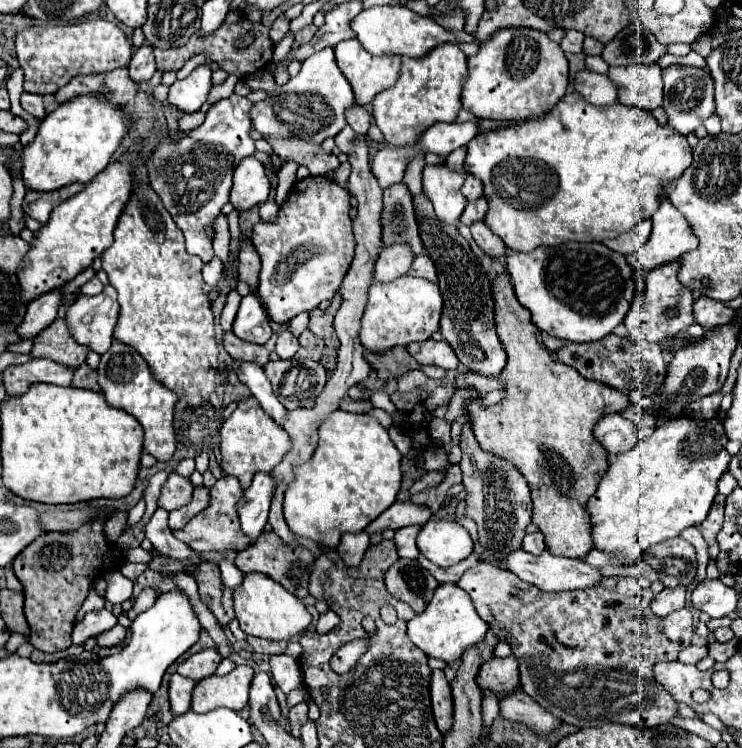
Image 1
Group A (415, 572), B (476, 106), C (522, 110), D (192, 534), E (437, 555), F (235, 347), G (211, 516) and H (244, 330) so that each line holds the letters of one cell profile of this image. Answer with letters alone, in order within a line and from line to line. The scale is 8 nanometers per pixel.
A
B C
D G
E
F
H

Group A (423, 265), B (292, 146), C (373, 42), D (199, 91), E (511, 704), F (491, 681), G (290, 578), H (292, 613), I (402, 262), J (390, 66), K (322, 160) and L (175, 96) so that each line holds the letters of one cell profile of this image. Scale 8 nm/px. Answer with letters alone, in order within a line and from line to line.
A
B K
C
D L
E
F
G
H
I
J

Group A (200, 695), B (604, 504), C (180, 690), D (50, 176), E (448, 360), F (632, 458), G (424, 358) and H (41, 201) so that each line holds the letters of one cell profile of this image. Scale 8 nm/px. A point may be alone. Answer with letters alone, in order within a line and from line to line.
A
B F
C
D
E G
H

